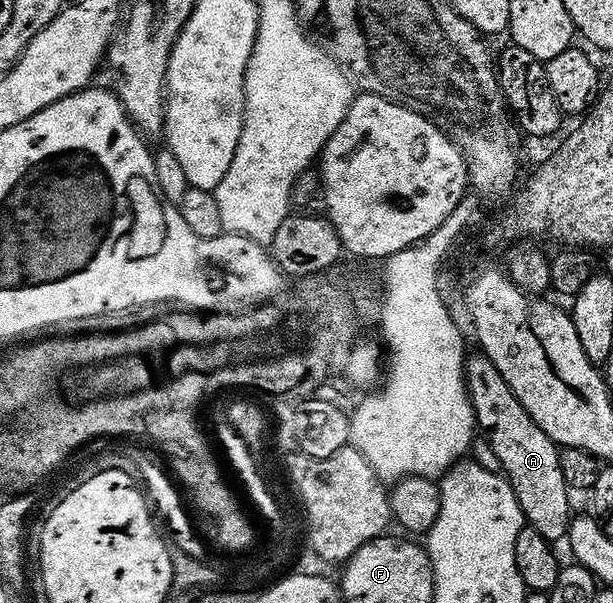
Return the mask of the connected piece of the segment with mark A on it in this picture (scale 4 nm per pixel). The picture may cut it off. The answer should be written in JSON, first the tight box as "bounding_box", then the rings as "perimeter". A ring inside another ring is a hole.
{"bounding_box":[464,353,568,543],"perimeter":[[[476,353],[464,364],[467,391],[476,413],[478,426],[489,433],[487,439],[494,451],[496,462],[507,472],[509,488],[519,502],[524,518],[542,531],[552,543],[563,541],[568,532],[567,495],[568,476],[560,446],[524,409],[515,392],[484,353]]]}

